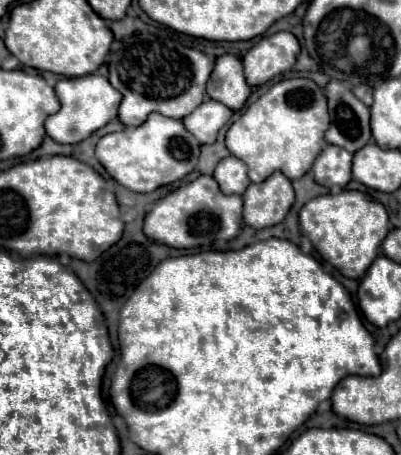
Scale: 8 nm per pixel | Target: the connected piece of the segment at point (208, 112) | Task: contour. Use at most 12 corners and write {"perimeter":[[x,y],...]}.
{"perimeter":[[207,99],[183,123],[205,145],[231,119],[227,105]]}

